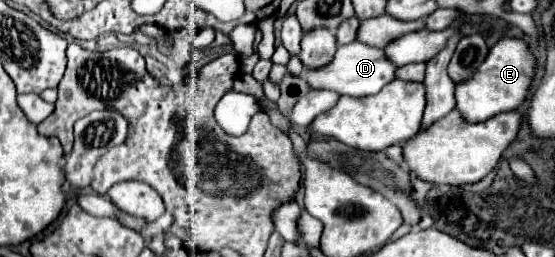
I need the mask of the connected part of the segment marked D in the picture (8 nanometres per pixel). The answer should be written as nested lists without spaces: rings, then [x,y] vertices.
[[[354,41],[350,45],[338,47],[336,57],[330,65],[316,69],[316,71],[304,71],[302,77],[306,77],[306,81],[310,83],[312,89],[330,89],[330,91],[336,91],[340,95],[366,97],[366,95],[374,95],[374,93],[382,91],[384,85],[394,81],[396,69],[398,67],[394,67],[394,63],[390,63],[390,59],[386,59],[384,49],[376,49],[376,47],[370,47],[366,43]]]

